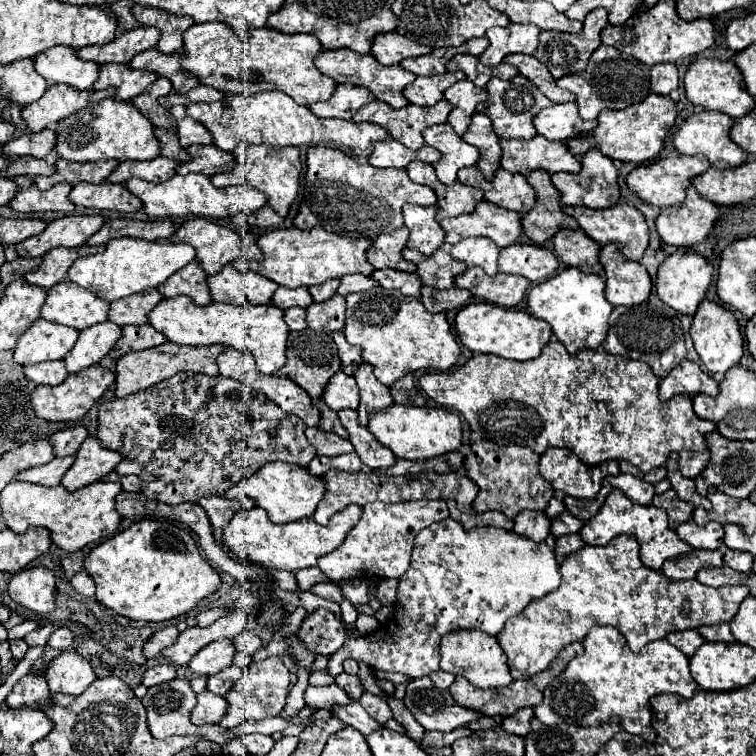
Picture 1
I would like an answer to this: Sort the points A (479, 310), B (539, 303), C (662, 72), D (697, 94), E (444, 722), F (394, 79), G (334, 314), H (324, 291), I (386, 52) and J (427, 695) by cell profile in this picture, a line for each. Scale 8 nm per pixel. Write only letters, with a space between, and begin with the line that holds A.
A
B
C
D
E J
F
G
H
I

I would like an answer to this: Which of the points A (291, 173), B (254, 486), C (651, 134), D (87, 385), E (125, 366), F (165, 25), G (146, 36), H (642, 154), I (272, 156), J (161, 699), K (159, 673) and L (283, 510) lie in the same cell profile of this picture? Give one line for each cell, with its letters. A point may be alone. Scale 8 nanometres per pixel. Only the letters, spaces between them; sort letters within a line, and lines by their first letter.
A I
B L
C H
D
E
F
G
J
K

